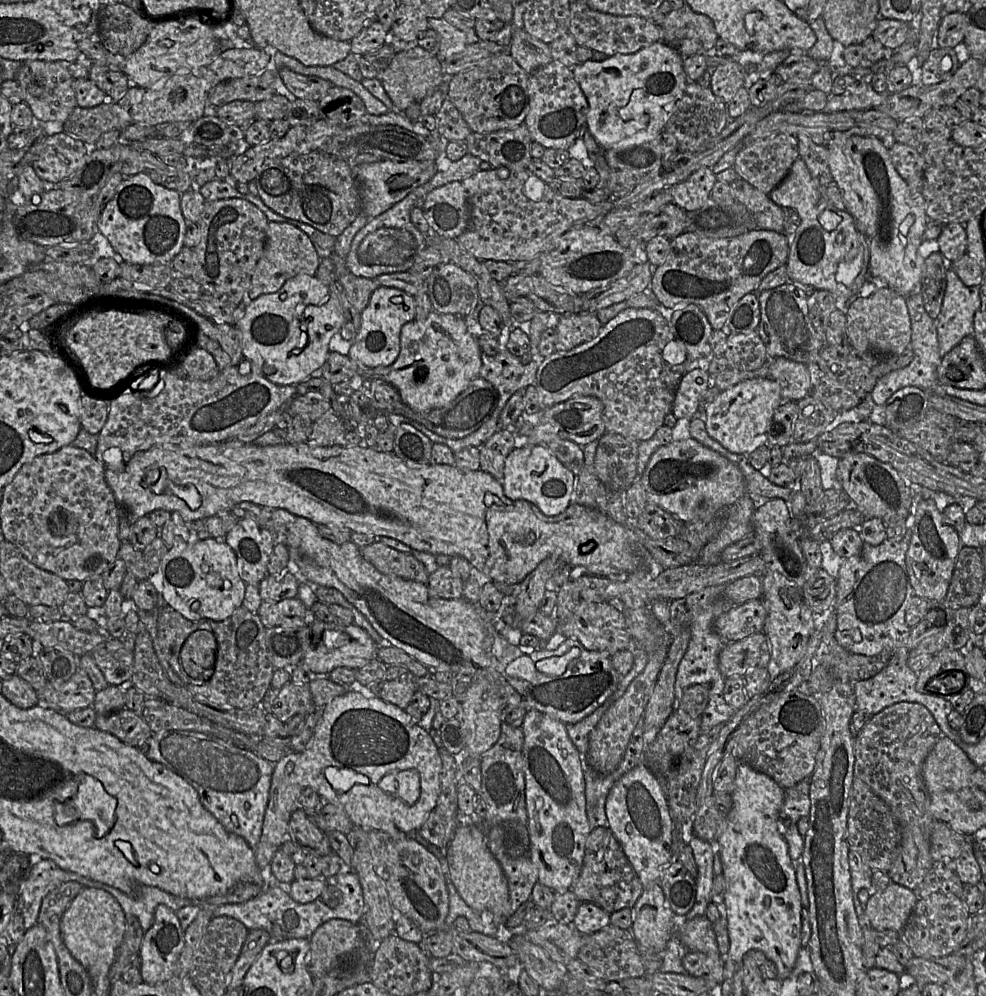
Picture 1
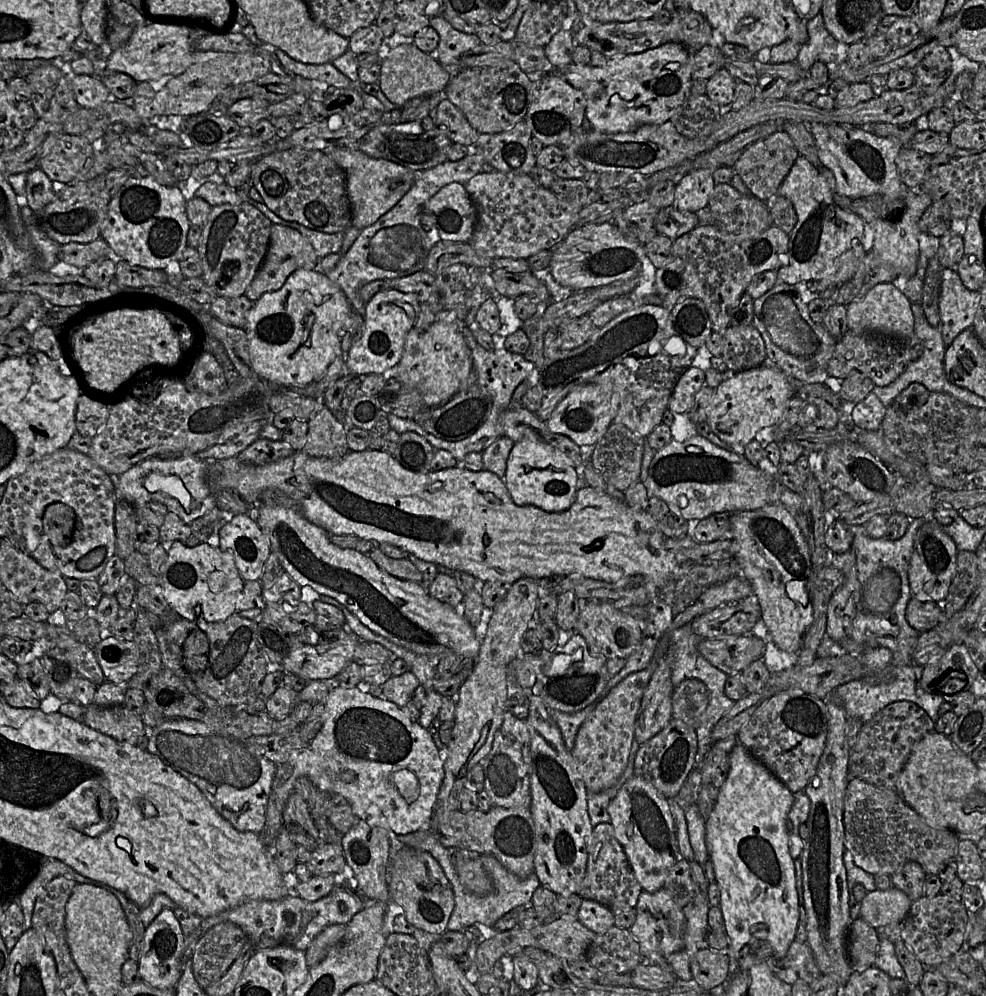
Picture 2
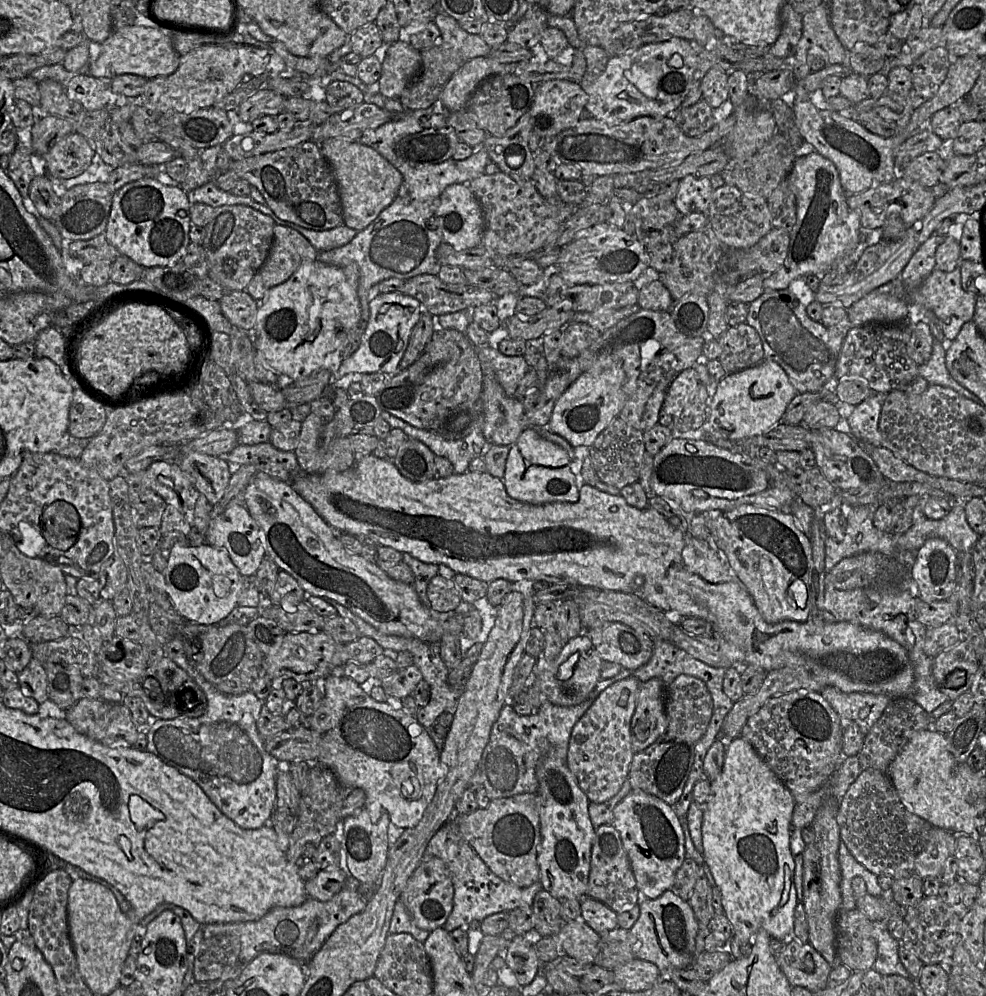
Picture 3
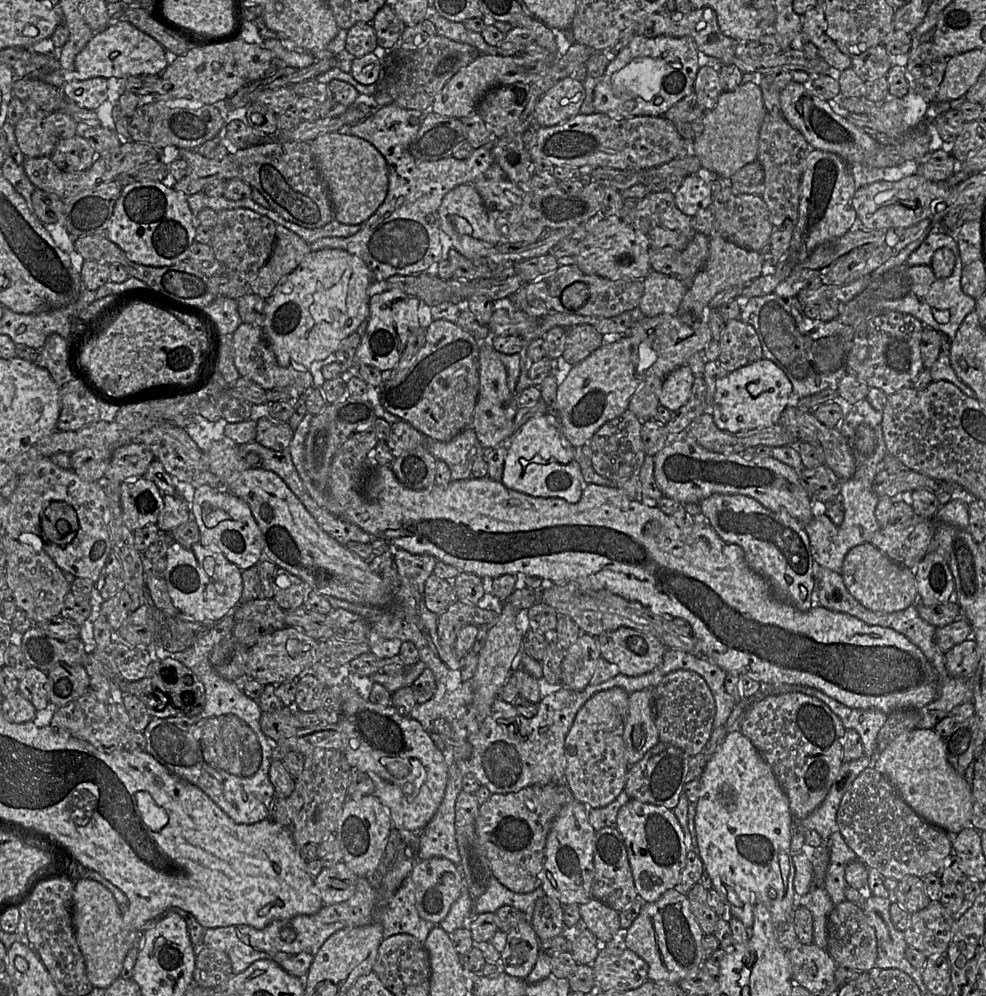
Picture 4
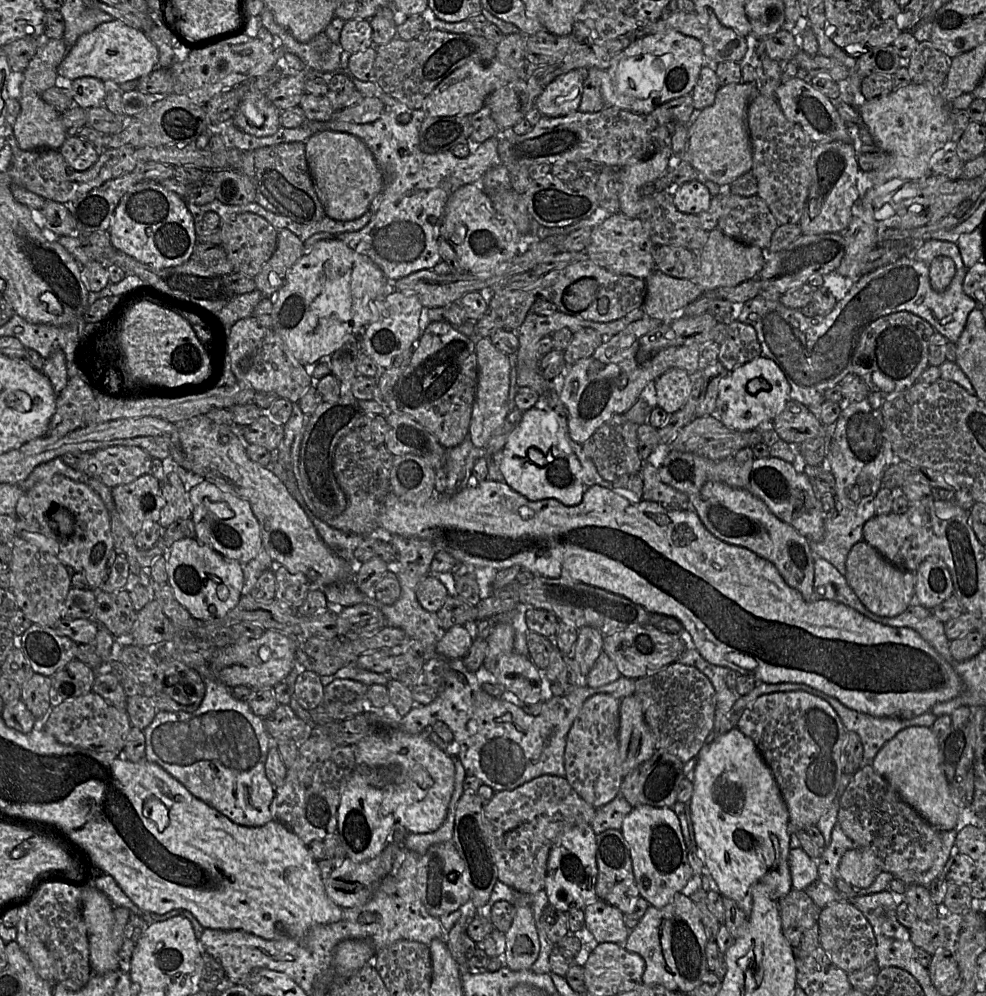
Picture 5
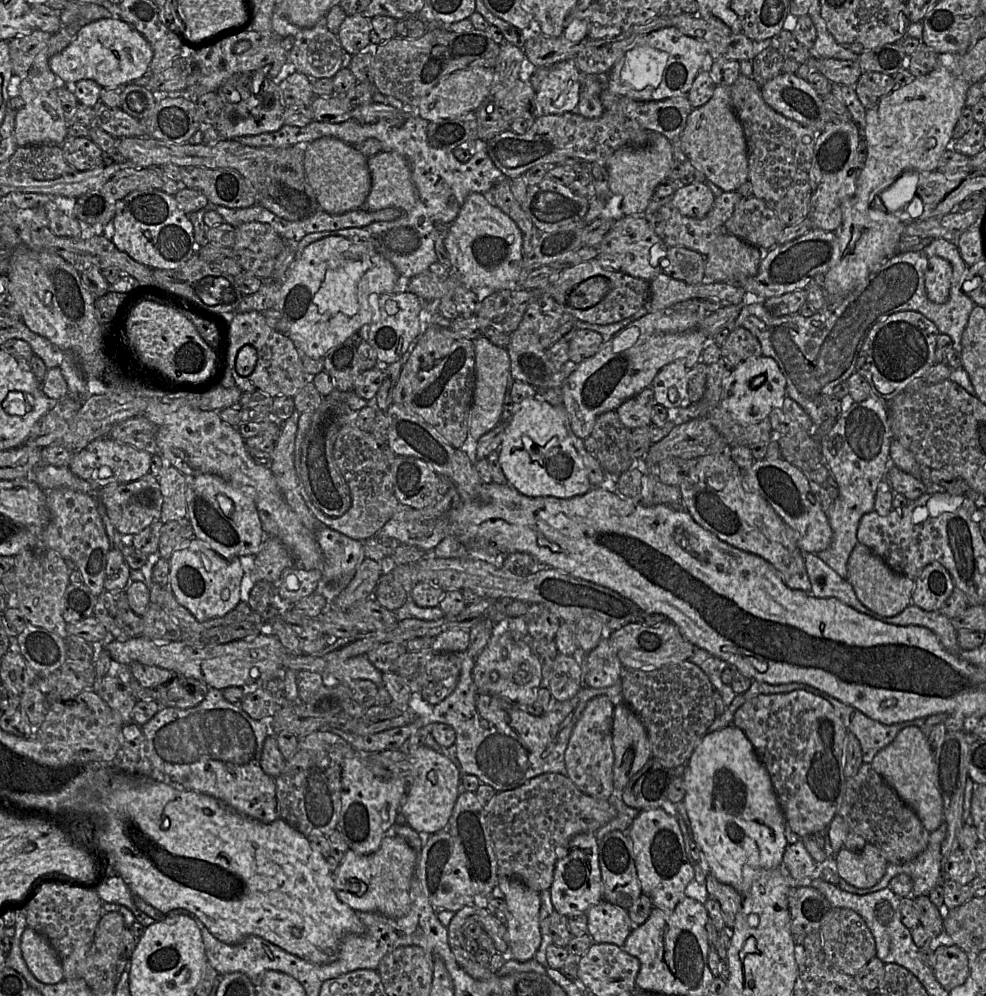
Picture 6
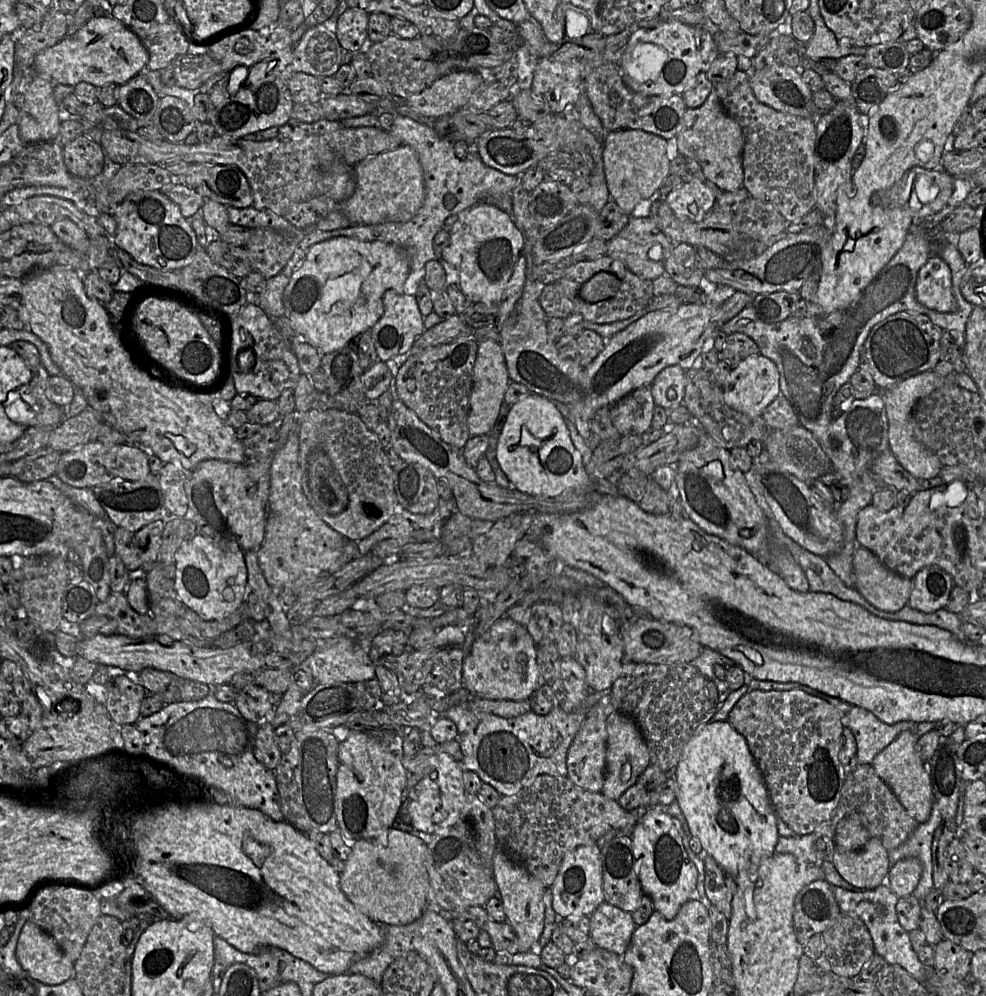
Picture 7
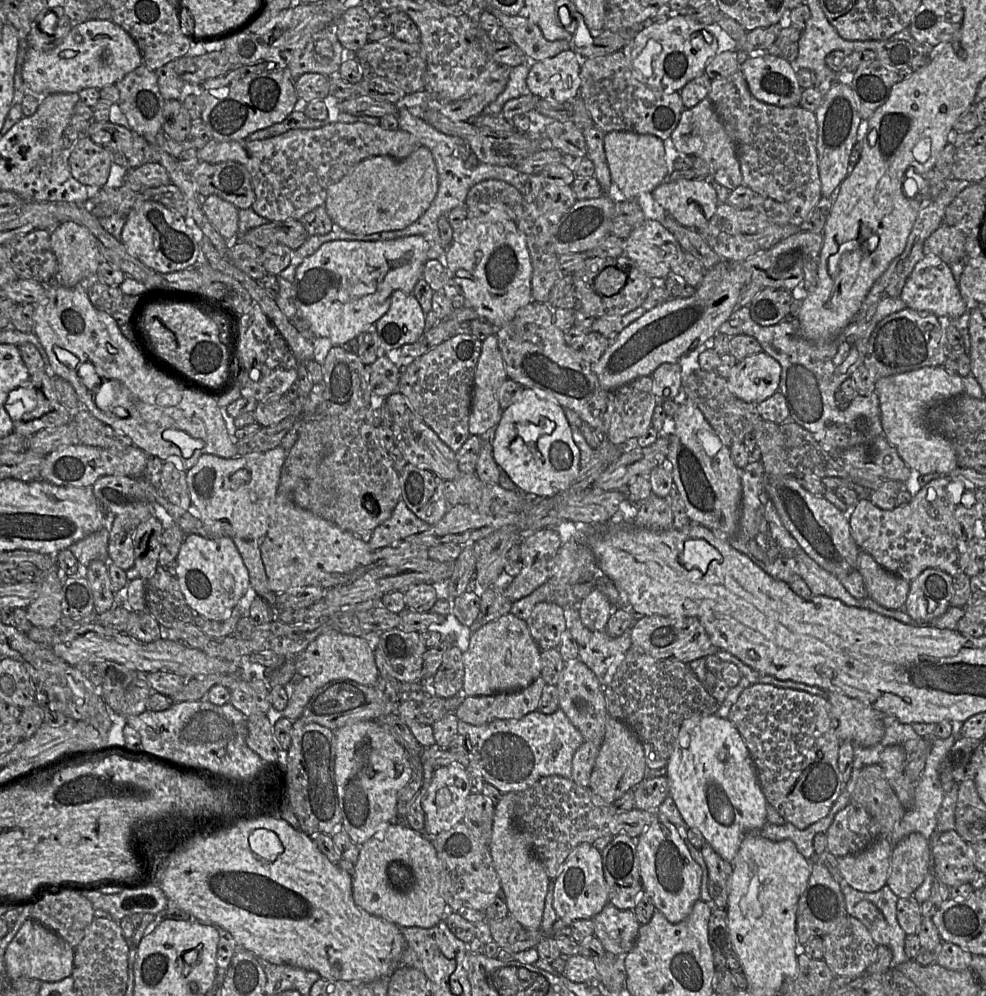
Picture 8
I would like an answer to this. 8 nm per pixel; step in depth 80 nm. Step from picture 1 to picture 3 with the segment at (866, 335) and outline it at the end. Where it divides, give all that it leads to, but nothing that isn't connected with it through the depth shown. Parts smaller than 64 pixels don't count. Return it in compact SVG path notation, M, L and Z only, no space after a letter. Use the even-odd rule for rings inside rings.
M875 289L852 304L847 318L853 326L866 323L905 323L908 315L906 299Z

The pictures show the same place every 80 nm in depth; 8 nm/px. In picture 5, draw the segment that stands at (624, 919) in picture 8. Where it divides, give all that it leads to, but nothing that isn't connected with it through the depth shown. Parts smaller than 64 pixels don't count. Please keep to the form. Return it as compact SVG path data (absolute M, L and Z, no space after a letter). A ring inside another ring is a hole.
M595 899L584 908L585 941L589 946L600 943L623 944L630 932L624 923L624 913L602 900Z

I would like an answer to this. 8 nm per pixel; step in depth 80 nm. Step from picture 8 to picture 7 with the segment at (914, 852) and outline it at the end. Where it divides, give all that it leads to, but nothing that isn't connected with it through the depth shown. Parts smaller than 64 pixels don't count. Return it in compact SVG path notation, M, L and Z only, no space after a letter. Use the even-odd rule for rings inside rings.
M915 857L904 858L891 866L887 885L897 895L905 897L912 895L922 875L922 864Z

